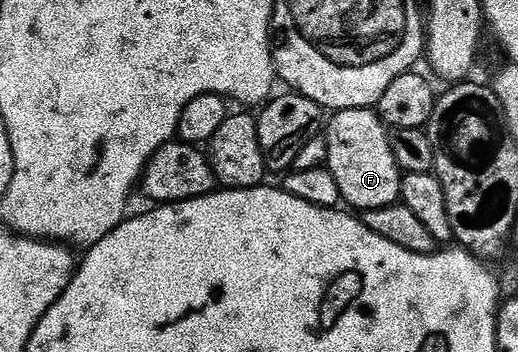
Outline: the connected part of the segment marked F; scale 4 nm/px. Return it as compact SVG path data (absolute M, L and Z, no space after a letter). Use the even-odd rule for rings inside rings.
M361 107L351 111L335 111L324 127L326 140L325 166L340 185L342 203L358 207L359 212L391 207L399 202L403 172L392 157L388 128L373 110Z

